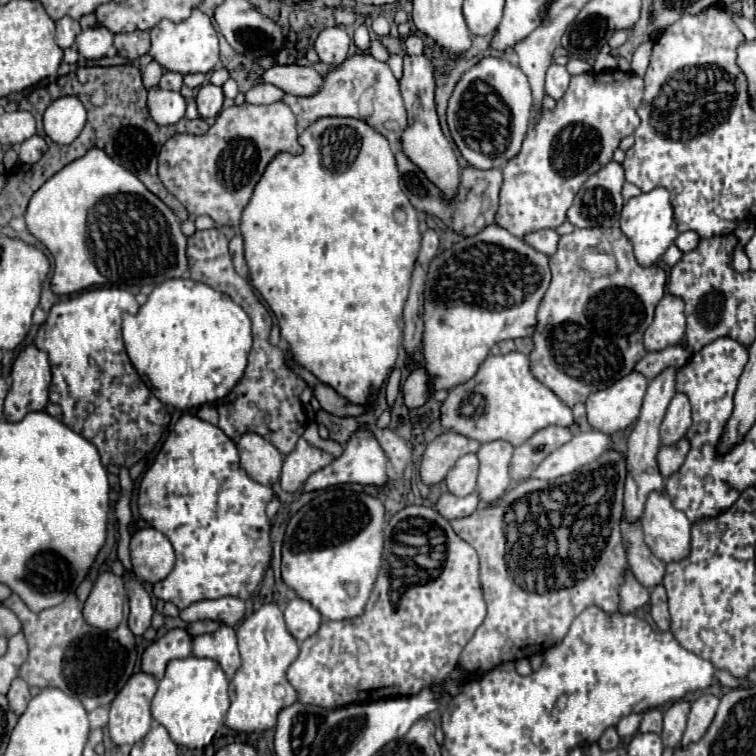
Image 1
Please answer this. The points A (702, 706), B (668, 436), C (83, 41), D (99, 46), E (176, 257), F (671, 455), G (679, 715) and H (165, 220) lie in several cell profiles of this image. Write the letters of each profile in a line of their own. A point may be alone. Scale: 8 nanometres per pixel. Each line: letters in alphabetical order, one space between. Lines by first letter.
A
B
C D
E H
F
G

